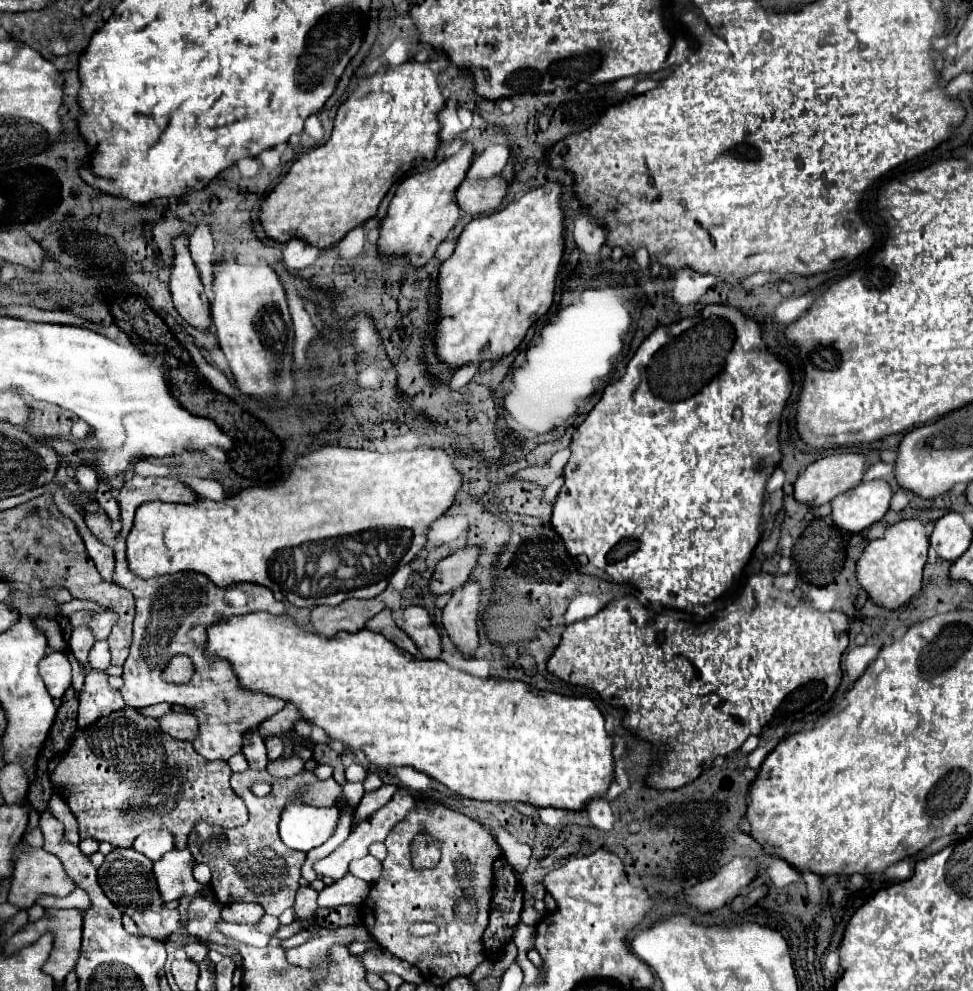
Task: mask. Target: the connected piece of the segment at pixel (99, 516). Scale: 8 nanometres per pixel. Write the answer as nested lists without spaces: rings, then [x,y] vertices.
[[[98,510],[96,514],[84,514],[86,526],[88,530],[102,542],[102,544],[112,544],[114,540],[114,532],[112,532],[112,522],[108,520],[104,510]]]

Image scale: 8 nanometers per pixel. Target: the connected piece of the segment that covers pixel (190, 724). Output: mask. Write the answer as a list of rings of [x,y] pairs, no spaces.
[[[170,712],[170,714],[162,716],[158,722],[166,734],[170,734],[178,740],[190,740],[192,742],[196,738],[198,720],[190,712]]]

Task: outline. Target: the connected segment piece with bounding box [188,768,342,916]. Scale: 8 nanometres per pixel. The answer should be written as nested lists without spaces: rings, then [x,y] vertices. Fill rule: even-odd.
[[[244,770],[244,772],[232,772],[230,776],[232,790],[244,800],[250,820],[238,828],[222,828],[212,826],[206,822],[196,824],[194,832],[188,836],[188,846],[192,850],[192,856],[196,862],[208,864],[212,870],[212,890],[218,902],[230,904],[230,902],[258,902],[266,914],[280,916],[286,908],[294,904],[294,894],[300,886],[300,866],[306,858],[304,852],[286,848],[280,842],[278,836],[278,824],[284,810],[284,804],[288,796],[300,788],[310,784],[308,792],[308,805],[316,808],[332,808],[336,806],[336,798],[342,794],[342,786],[334,780],[318,780],[314,772],[304,770],[292,778],[274,778],[266,770]],[[264,780],[272,784],[272,792],[266,798],[256,798],[250,792],[250,782]]]

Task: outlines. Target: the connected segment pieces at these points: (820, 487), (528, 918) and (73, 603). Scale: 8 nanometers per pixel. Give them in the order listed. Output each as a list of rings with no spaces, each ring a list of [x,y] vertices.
[[[838,452],[824,456],[816,462],[812,462],[796,480],[794,484],[794,496],[798,502],[806,502],[810,506],[822,506],[836,498],[836,494],[842,494],[854,486],[858,486],[864,478],[864,472],[868,470],[868,462],[864,454],[854,454],[854,452]]]
[[[526,906],[526,908],[522,910],[522,916],[520,916],[520,920],[522,920],[524,924],[530,924],[530,926],[536,926],[536,924],[540,922],[540,918],[542,918],[542,914],[540,914],[534,906]]]
[[[72,599],[67,603],[59,603],[59,604],[60,604],[60,612],[67,616],[80,610],[88,610],[93,612],[100,612],[100,610],[106,610],[106,608],[102,608],[102,606],[94,604],[94,602],[86,602],[86,600],[79,600],[79,599]]]

